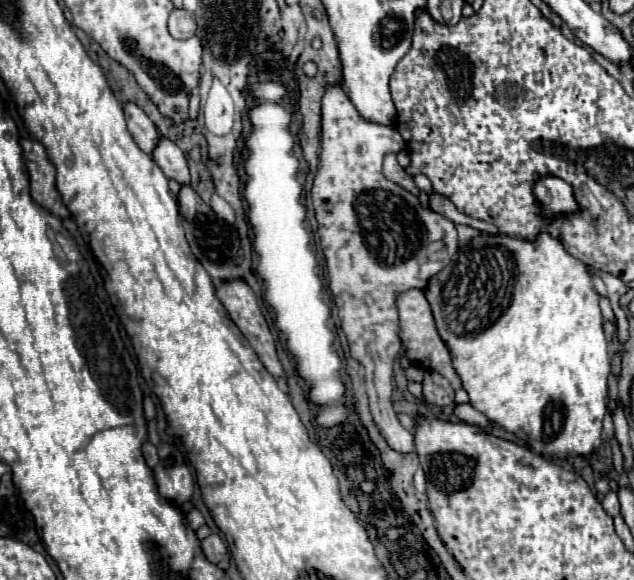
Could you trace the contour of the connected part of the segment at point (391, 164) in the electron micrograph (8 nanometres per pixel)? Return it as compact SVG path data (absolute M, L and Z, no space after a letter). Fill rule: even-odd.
M387 153L387 155L385 155L385 161L383 161L383 173L385 173L387 179L395 181L397 185L405 187L407 191L411 191L411 193L415 193L415 195L419 193L419 189L415 187L411 175L407 175L405 169L397 163L397 155L395 155L395 153Z

